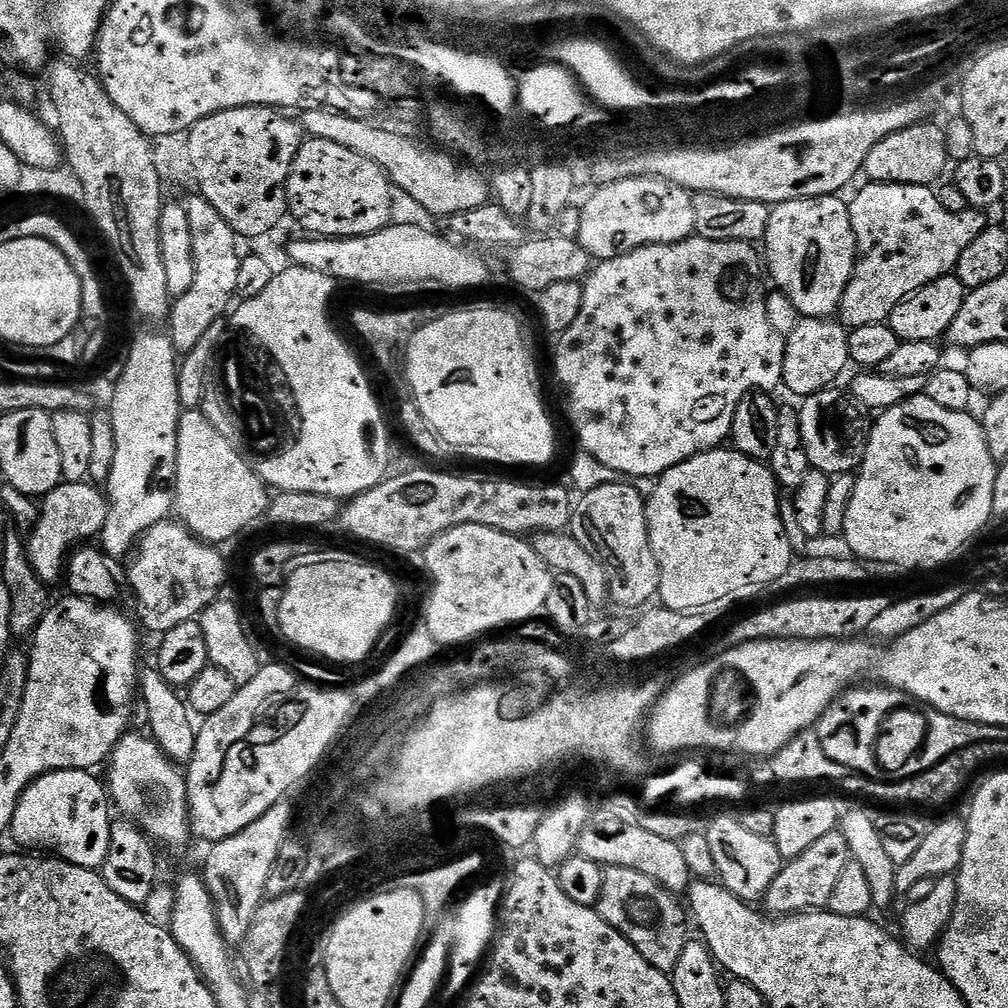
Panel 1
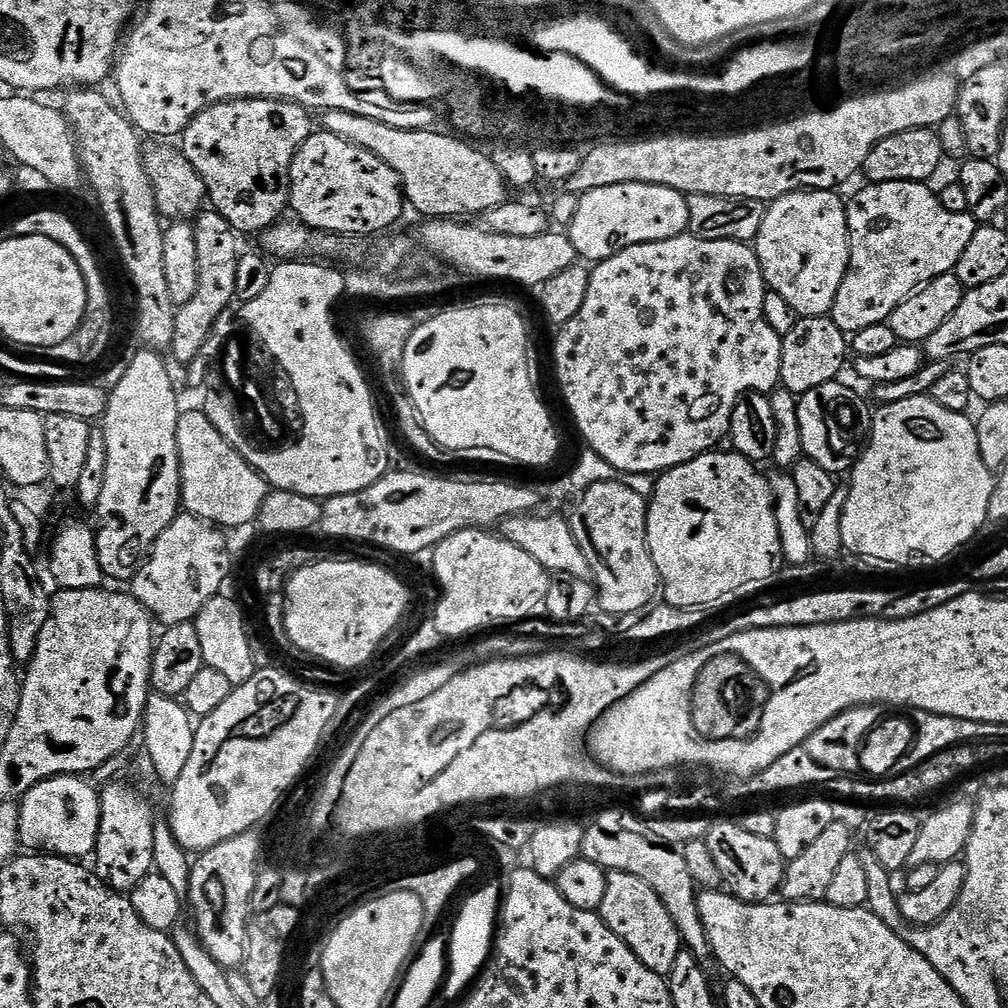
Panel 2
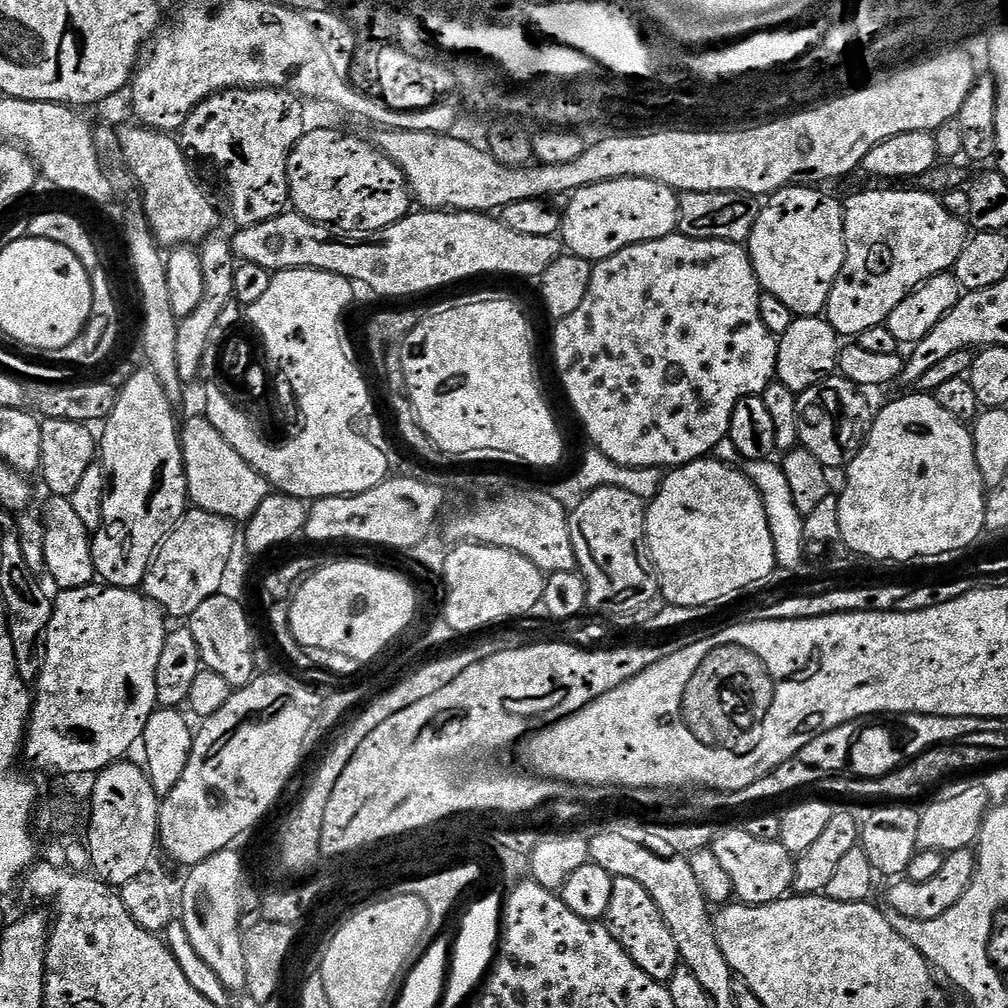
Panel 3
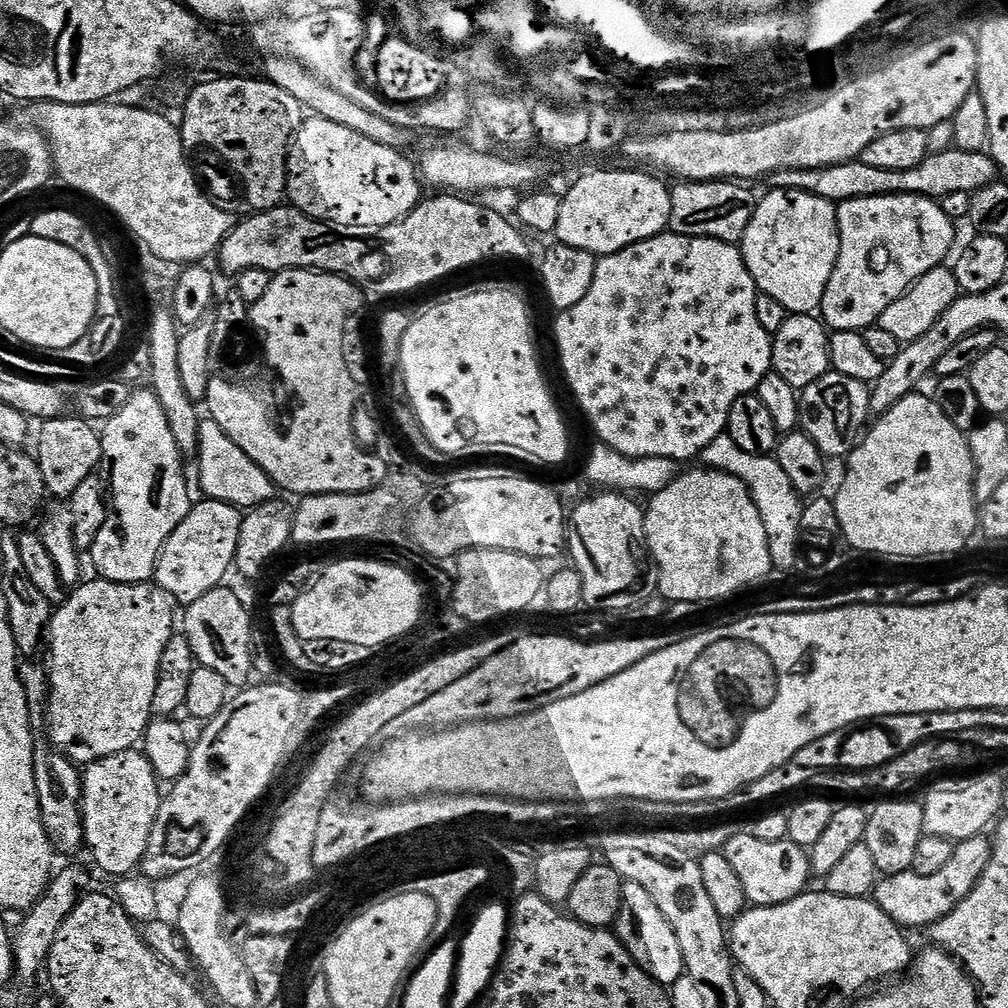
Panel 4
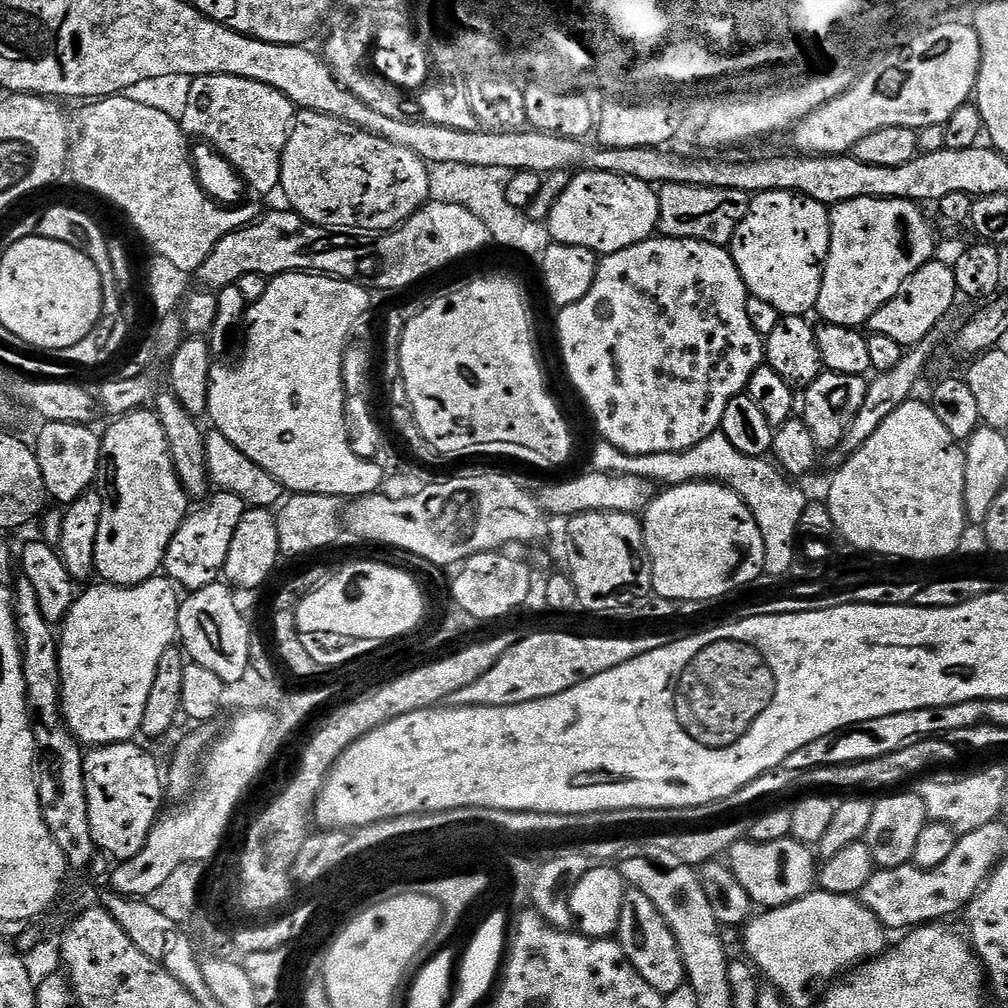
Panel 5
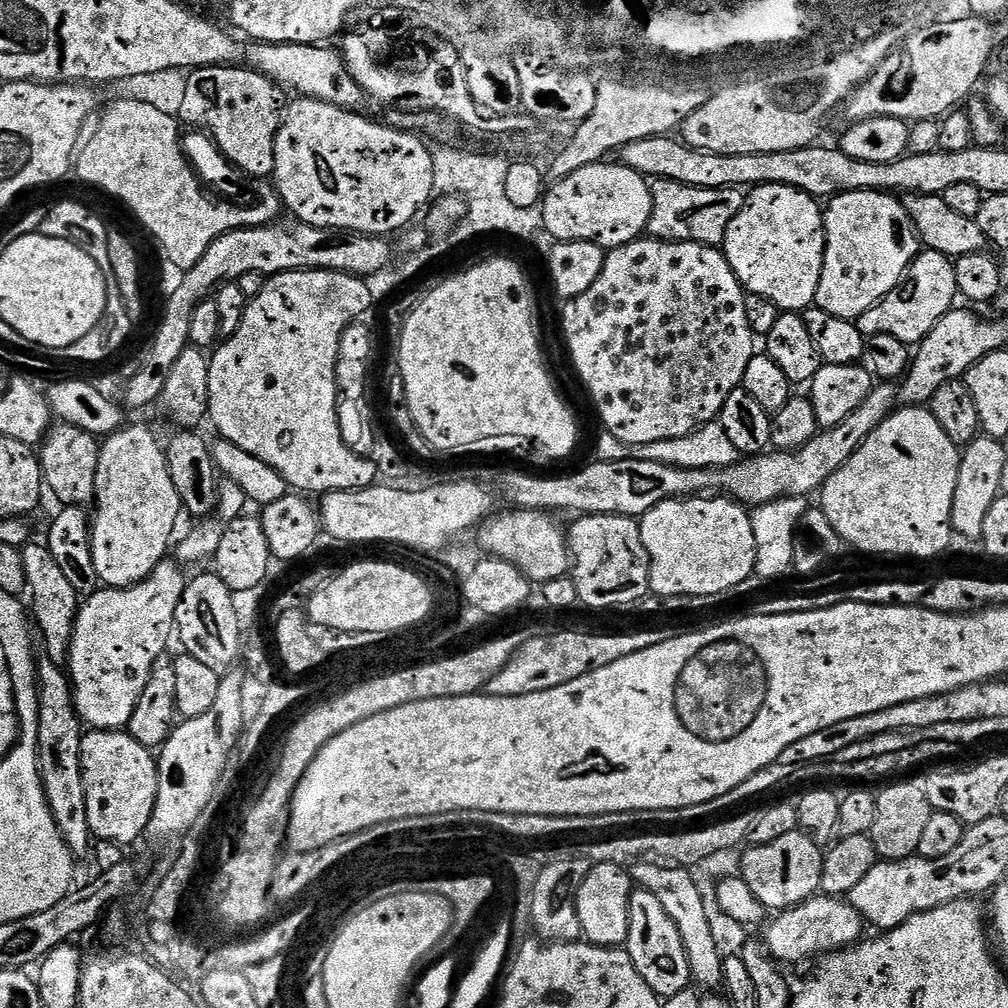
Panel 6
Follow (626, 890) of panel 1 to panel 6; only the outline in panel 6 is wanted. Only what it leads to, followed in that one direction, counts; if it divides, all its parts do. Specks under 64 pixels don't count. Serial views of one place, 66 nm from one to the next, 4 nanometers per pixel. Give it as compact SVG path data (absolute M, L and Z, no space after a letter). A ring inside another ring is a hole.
M643 890L633 891L628 911L627 950L634 962L634 970L646 978L646 986L655 990L656 995L667 998L679 992L689 991L693 983L690 962L686 958L686 946L682 946L682 934L678 934L678 926L662 910L662 902L654 898L654 894Z

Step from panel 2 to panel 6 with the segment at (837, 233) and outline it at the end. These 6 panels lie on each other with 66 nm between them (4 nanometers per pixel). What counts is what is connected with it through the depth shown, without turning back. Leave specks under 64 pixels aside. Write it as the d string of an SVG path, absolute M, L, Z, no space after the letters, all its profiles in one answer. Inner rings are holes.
M757 184L745 195L742 210L738 210L738 214L734 214L734 218L726 230L726 238L722 245L724 257L730 262L730 270L734 270L734 274L740 280L740 285L743 286L745 293L761 296L770 302L774 302L774 306L781 312L803 313L805 308L815 305L818 282L822 274L822 262L824 261L824 214L821 205L816 204L819 204L817 197L806 194L797 188L782 186L781 184Z

